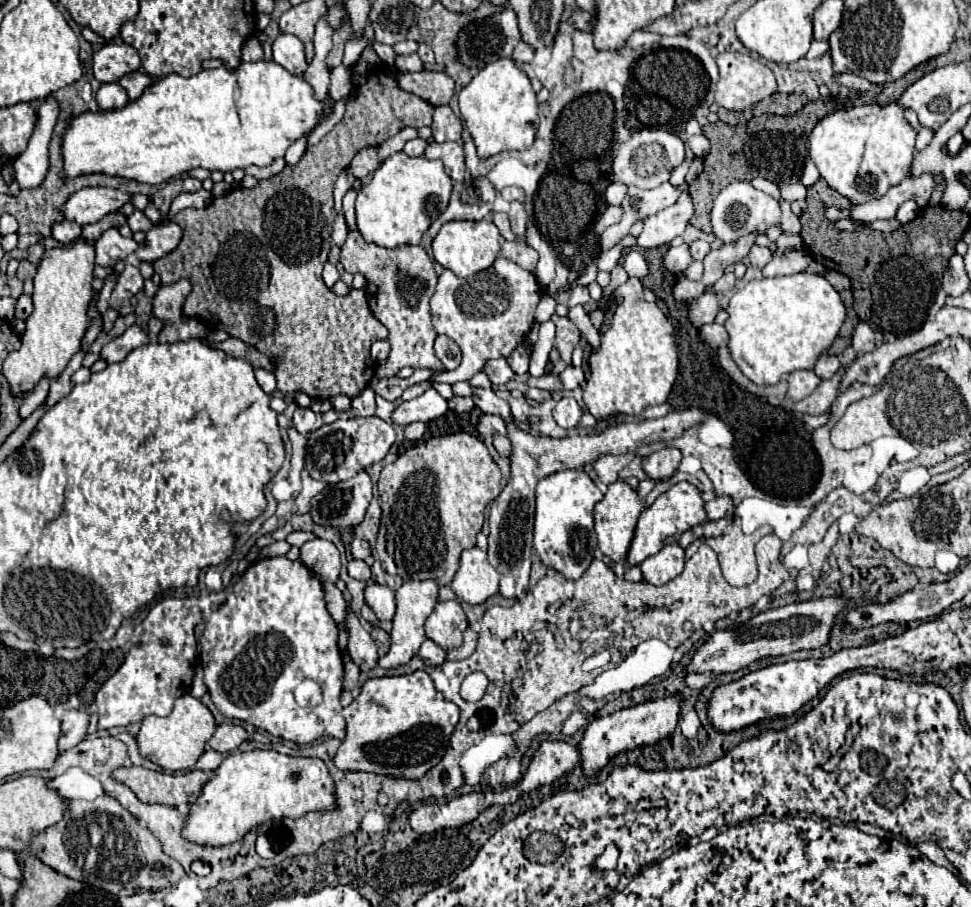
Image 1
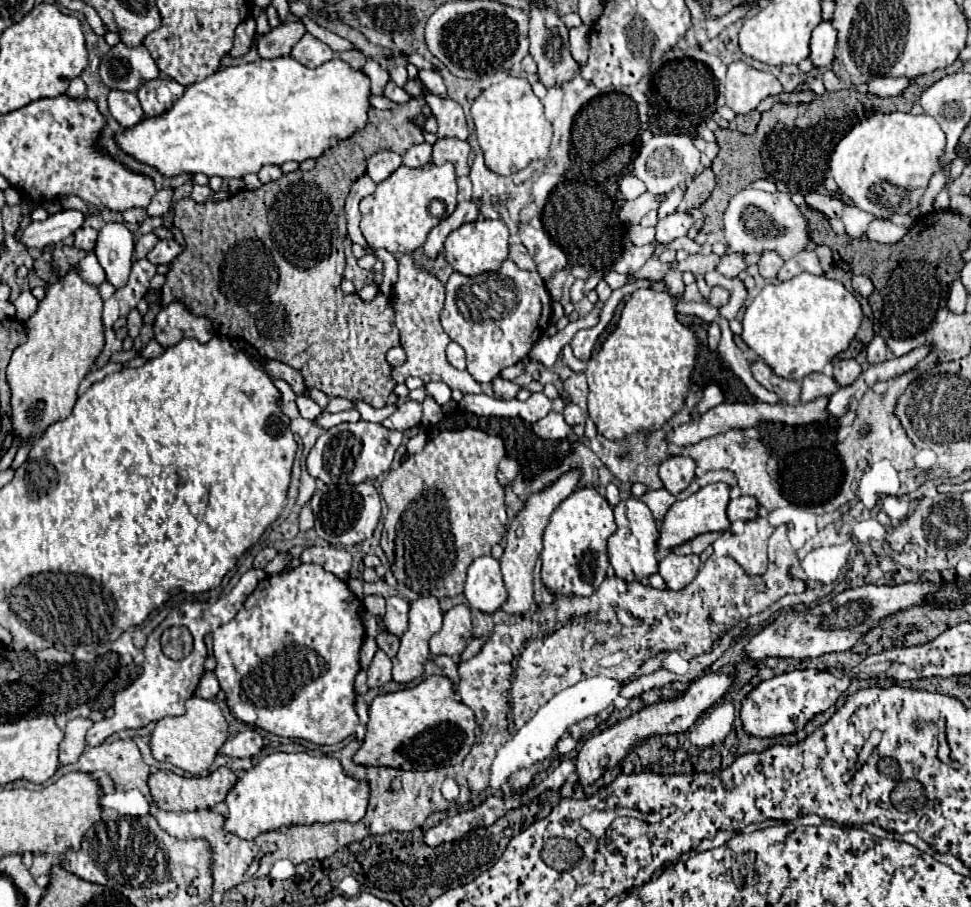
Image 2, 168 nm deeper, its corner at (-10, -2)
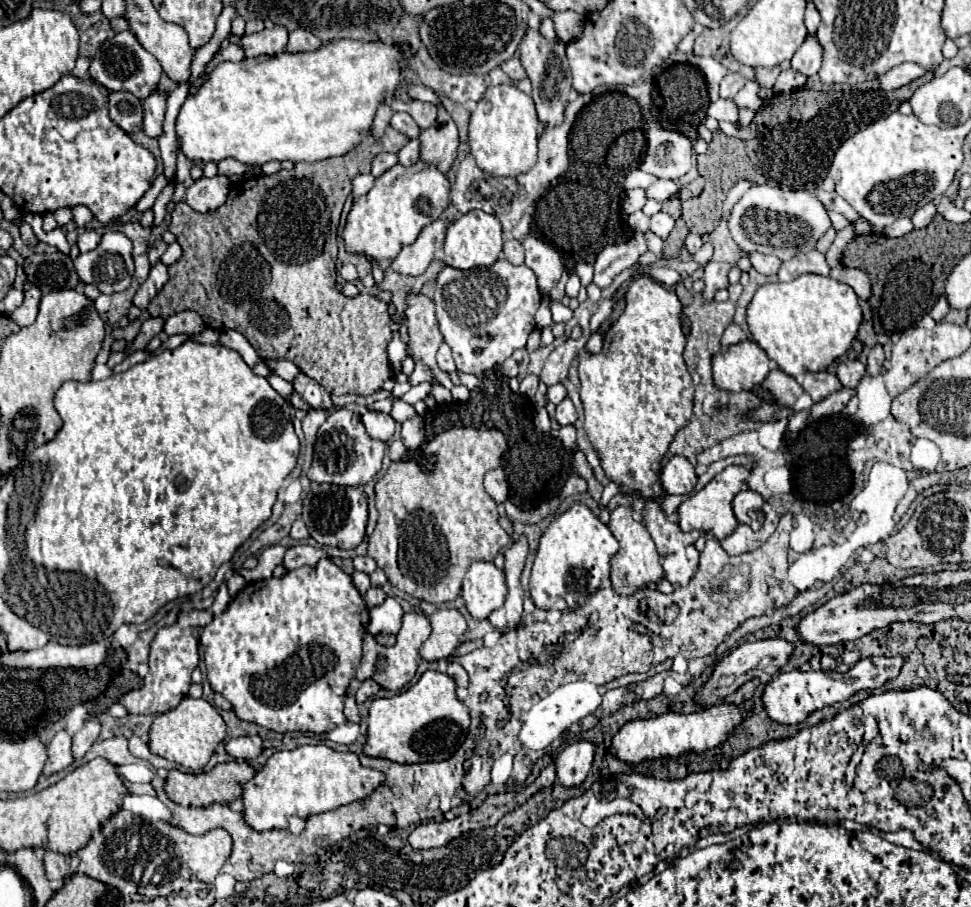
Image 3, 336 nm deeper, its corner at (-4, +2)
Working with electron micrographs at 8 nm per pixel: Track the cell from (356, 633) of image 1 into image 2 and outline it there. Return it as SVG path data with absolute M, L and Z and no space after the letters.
M376 652L374 660L370 662L370 668L368 668L368 686L370 688L378 688L378 686L384 686L392 680L392 664L390 664L390 658L384 654L384 652Z

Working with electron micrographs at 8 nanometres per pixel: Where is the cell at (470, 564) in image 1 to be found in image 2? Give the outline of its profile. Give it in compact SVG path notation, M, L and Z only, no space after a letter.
M492 556L474 560L468 568L464 596L472 608L484 614L494 614L508 596L500 572L500 562Z

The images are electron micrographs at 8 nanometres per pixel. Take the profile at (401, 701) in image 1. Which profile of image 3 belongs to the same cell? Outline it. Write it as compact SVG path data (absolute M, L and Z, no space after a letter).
M428 670L420 680L392 698L376 698L368 710L368 734L364 754L398 764L448 760L466 740L470 726L468 708L456 698L454 680L448 674Z

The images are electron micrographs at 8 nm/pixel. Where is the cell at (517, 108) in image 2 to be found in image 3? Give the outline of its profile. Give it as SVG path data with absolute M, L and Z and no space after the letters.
M514 84L490 86L470 114L468 143L476 164L492 176L518 176L528 172L538 158L538 136L542 132L536 108L530 96Z

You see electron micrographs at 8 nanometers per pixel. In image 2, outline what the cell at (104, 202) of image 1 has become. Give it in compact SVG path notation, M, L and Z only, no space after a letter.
M62 210L44 222L32 222L28 228L22 230L20 242L26 248L46 248L50 244L58 244L64 238L72 236L84 222L84 214L78 210Z

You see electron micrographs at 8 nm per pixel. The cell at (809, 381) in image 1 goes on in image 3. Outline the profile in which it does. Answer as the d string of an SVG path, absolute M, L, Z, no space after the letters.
M822 370L822 372L806 372L804 380L802 380L802 388L812 396L814 402L820 402L828 394L838 392L842 388L842 384L834 374Z

